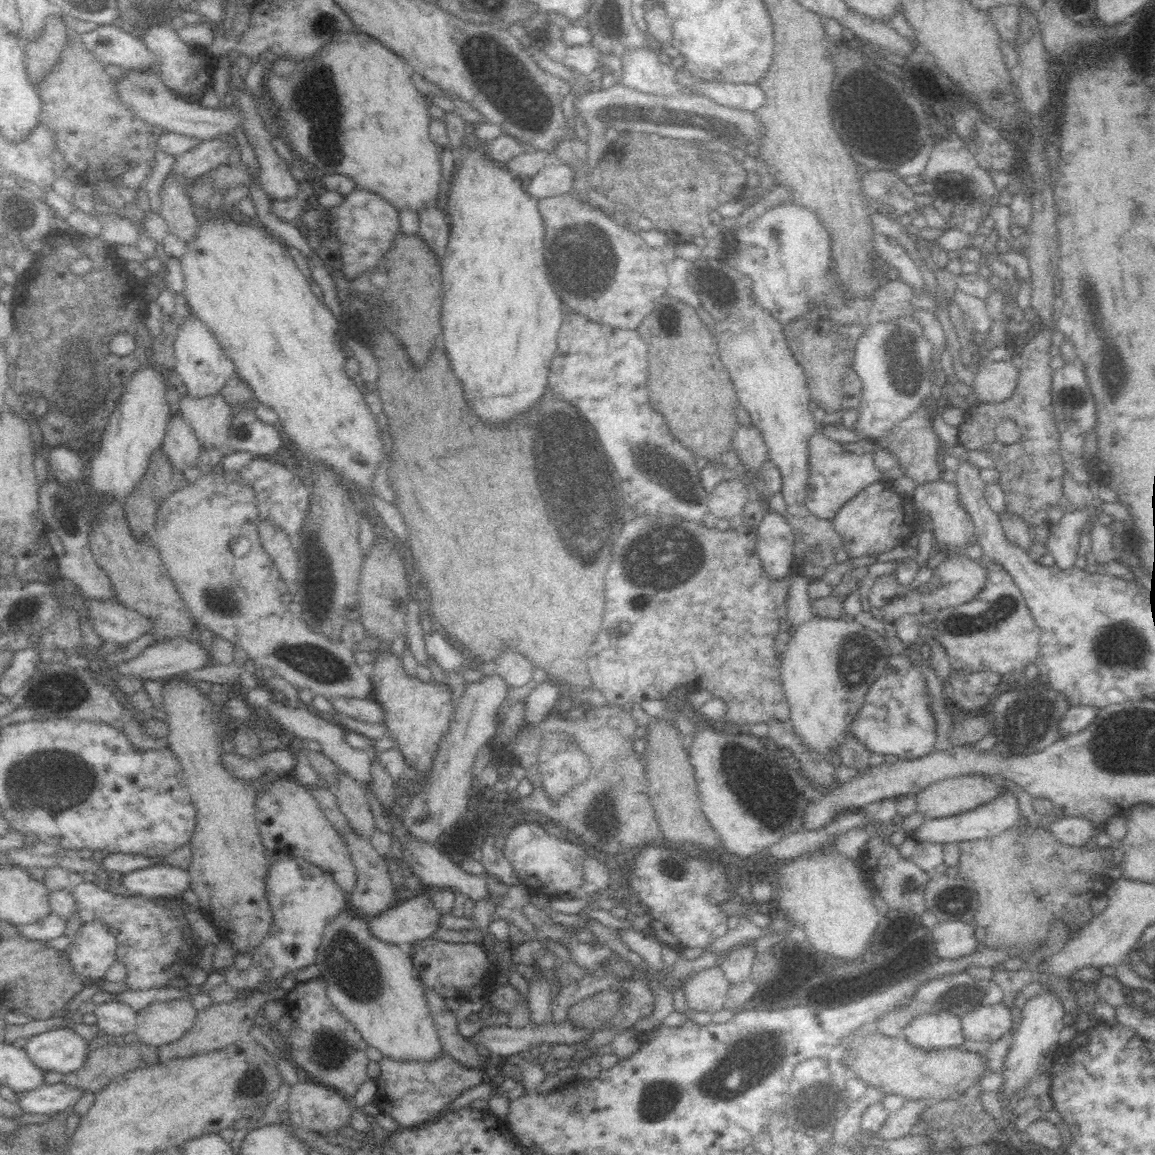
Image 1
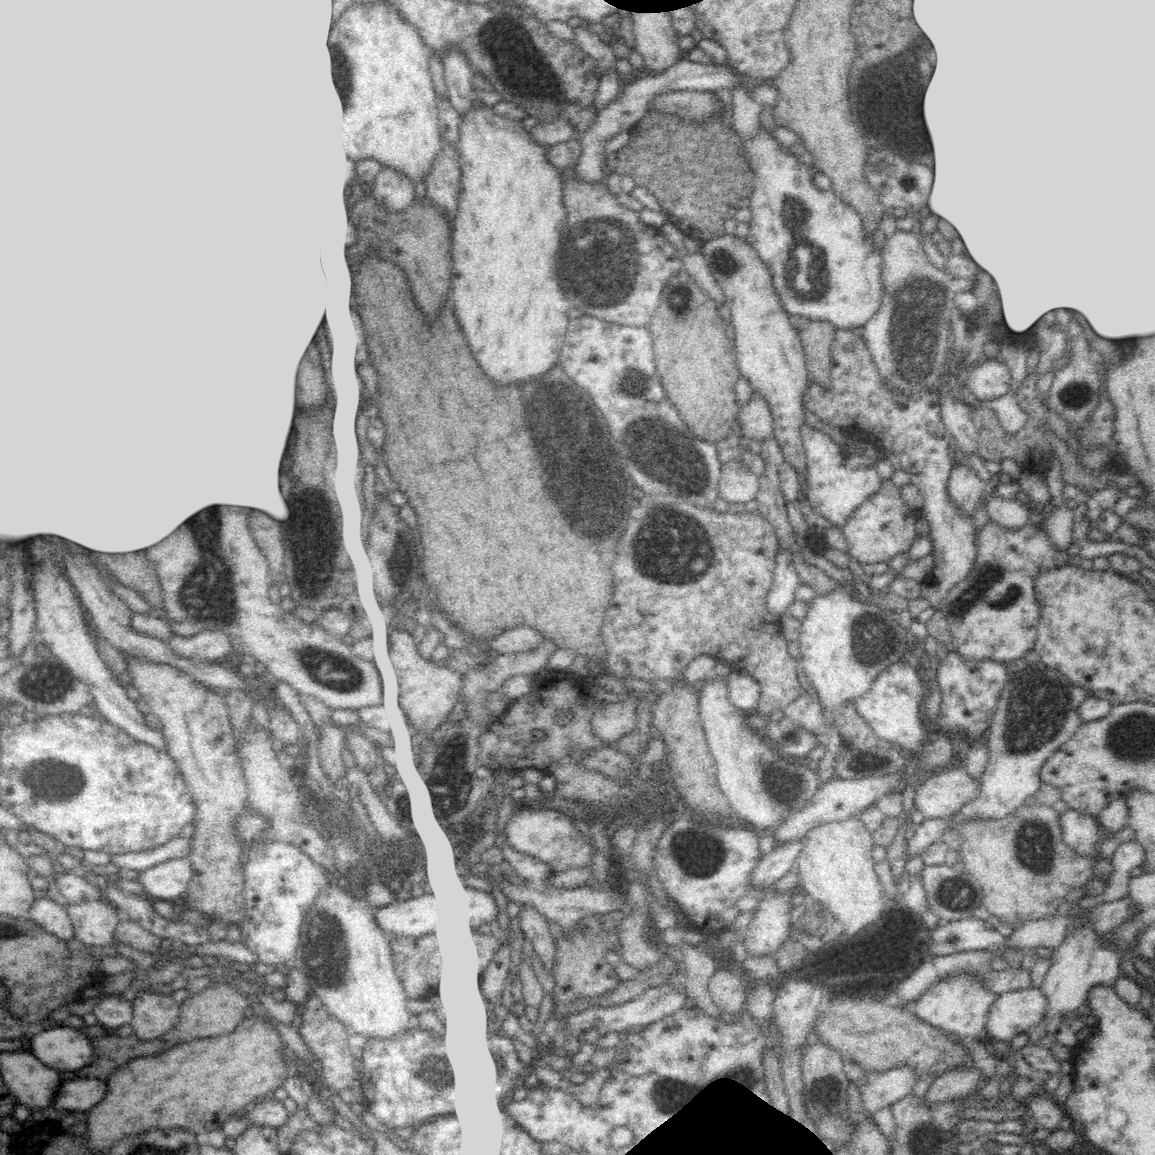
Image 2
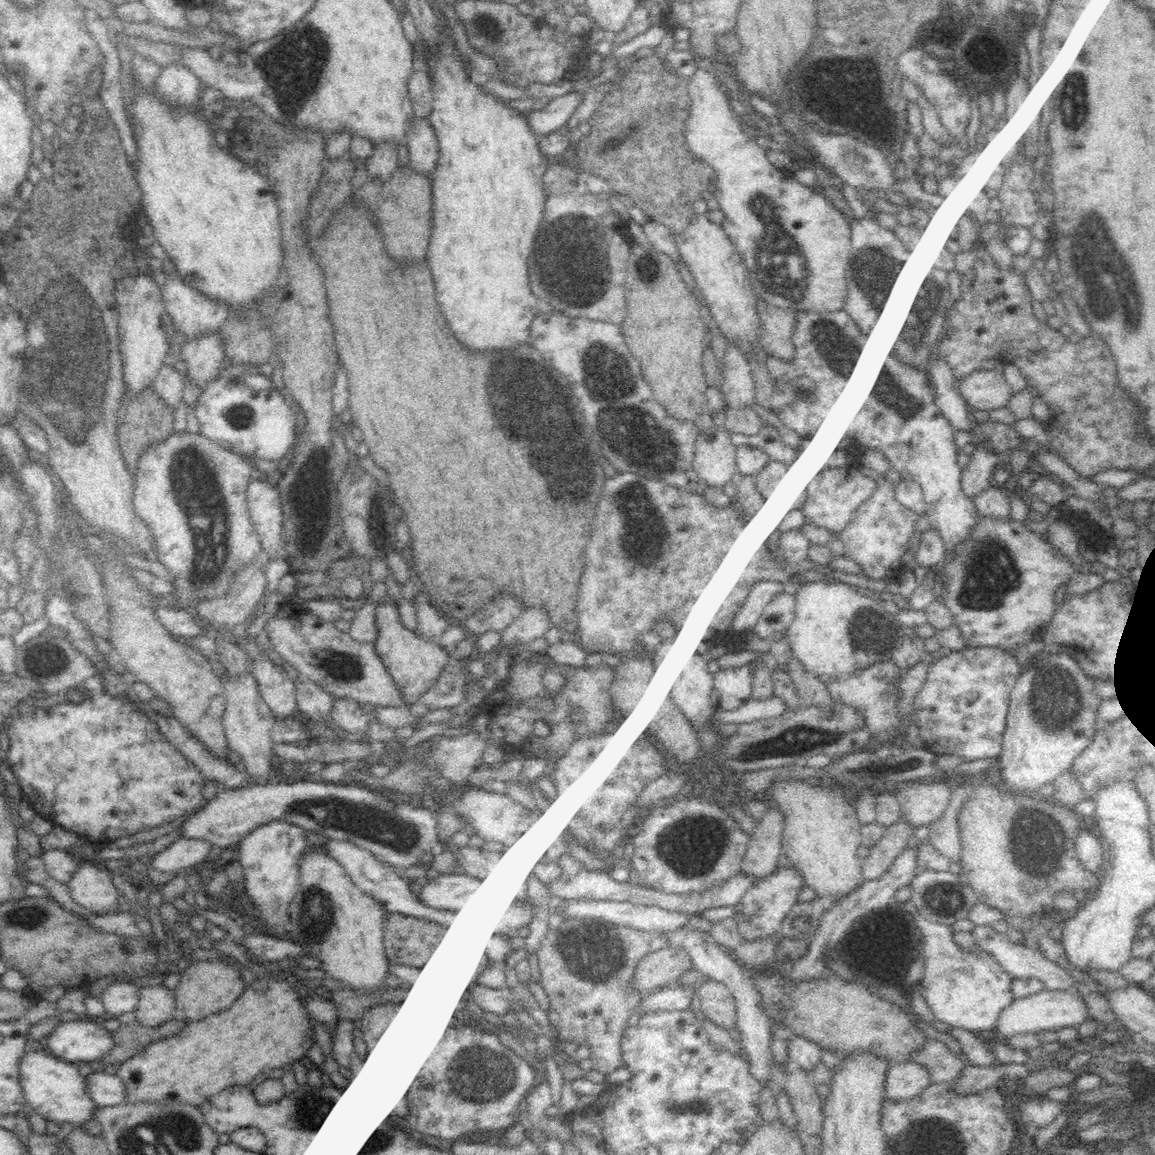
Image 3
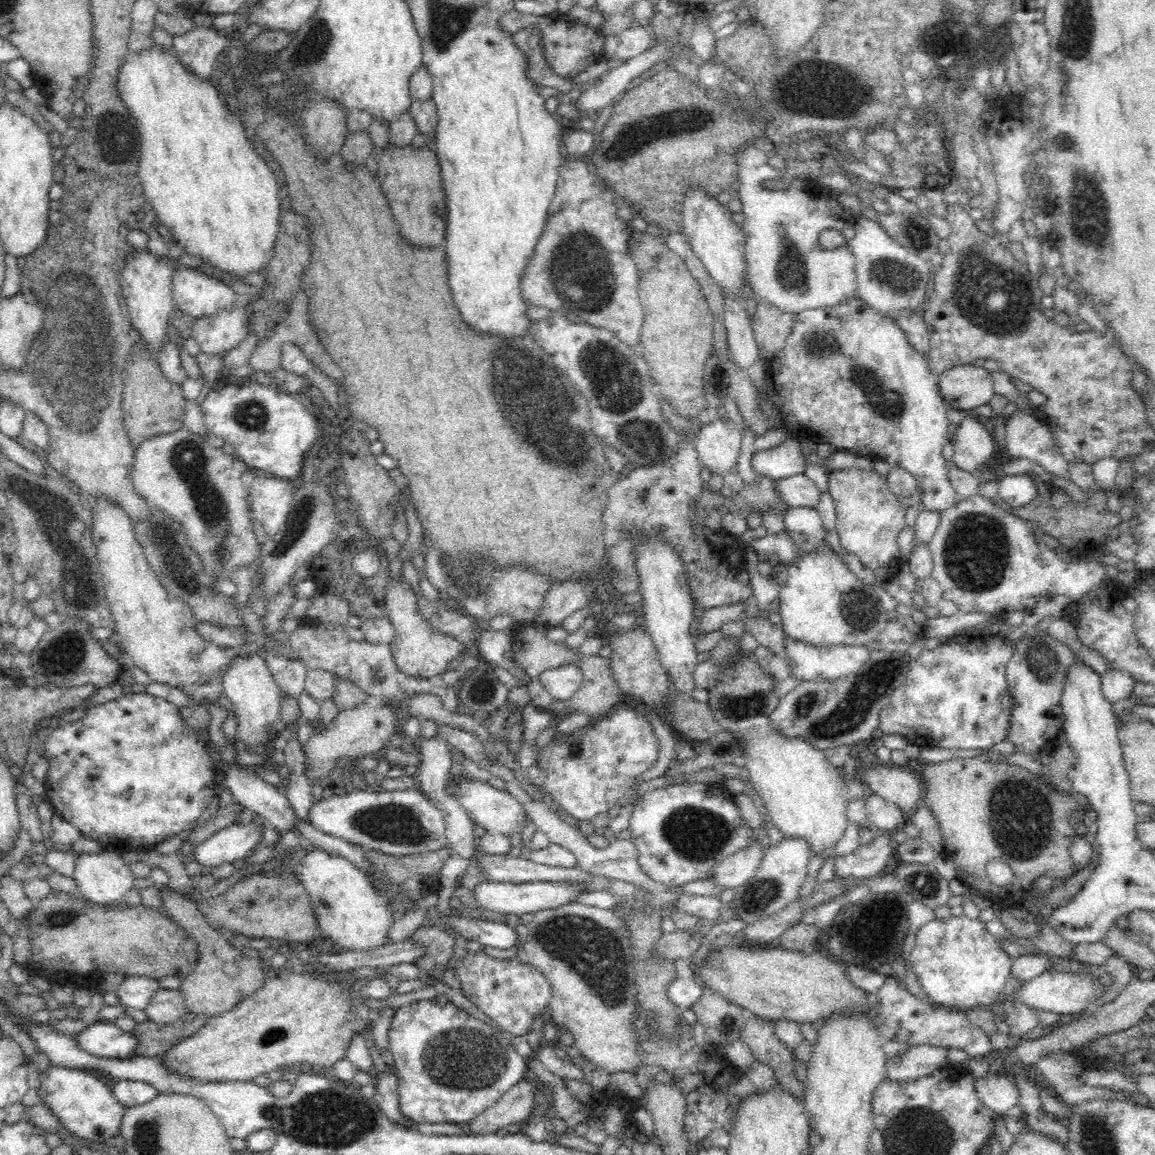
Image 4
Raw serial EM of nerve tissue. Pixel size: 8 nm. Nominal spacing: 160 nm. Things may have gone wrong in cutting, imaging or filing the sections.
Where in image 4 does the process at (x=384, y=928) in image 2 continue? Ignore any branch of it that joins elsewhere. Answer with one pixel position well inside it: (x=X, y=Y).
(x=507, y=898)

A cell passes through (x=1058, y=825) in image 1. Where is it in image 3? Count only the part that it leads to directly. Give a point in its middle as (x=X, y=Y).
(x=1091, y=852)

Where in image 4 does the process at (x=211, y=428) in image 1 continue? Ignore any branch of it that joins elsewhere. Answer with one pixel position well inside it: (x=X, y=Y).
(x=217, y=335)

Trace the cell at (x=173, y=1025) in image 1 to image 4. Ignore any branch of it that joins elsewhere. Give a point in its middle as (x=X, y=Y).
(x=167, y=1006)

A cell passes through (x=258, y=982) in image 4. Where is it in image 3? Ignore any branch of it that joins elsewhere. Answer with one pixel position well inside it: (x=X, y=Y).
(x=207, y=988)

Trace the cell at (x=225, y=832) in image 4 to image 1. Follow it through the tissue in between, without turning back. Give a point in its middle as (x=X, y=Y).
(x=155, y=881)

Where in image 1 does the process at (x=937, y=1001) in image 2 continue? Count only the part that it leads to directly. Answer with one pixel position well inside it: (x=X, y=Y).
(x=938, y=1031)

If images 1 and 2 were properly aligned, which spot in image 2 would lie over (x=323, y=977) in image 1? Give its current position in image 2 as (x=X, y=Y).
(x=309, y=979)

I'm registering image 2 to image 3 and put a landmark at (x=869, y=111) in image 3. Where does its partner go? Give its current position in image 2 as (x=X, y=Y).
(x=903, y=114)

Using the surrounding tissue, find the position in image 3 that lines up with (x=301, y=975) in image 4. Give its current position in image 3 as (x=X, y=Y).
(x=287, y=965)

